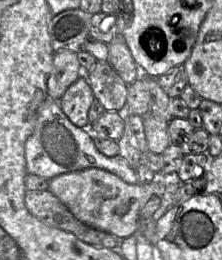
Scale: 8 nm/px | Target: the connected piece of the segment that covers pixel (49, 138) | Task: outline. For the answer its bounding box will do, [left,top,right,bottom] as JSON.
[25,98,139,184]

